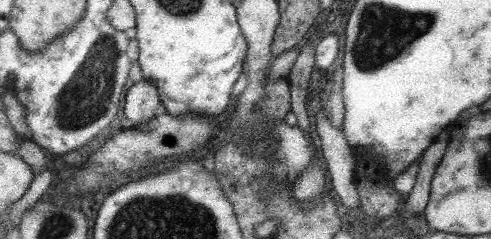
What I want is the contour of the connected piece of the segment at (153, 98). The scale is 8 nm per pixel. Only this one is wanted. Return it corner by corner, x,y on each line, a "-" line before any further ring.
144,79
134,83
125,93
123,116
133,121
133,126
143,124
155,117
155,108
159,106
160,98
155,86

